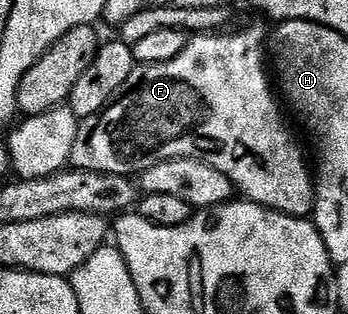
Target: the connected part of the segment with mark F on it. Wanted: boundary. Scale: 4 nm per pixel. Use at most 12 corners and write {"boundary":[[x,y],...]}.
{"boundary":[[269,28],[192,35],[78,121],[70,167],[200,160],[310,217]]}

